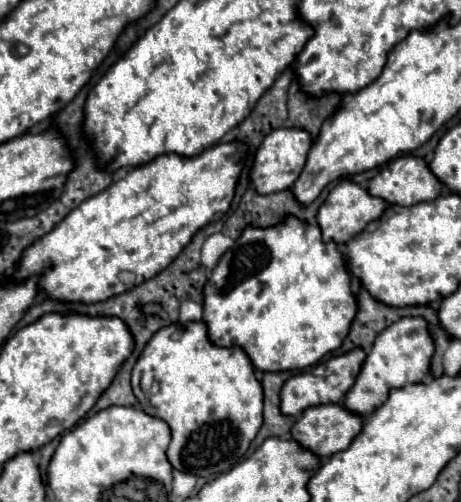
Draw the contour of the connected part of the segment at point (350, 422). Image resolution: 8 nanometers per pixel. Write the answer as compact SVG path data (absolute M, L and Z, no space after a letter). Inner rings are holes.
M323 404L323 406L313 406L307 408L293 424L291 436L293 440L301 446L311 450L319 458L329 458L335 452L341 452L351 444L351 440L359 434L359 428L363 428L363 418L357 414L351 414L345 410L341 404Z

